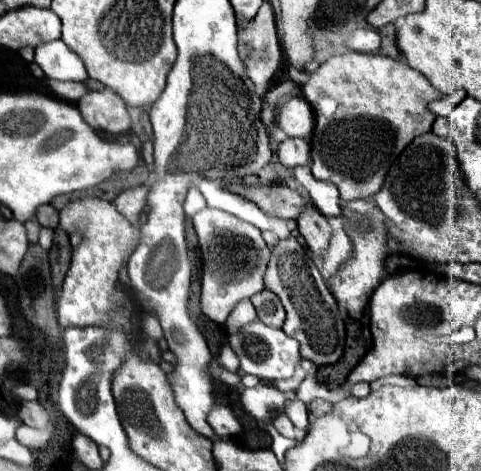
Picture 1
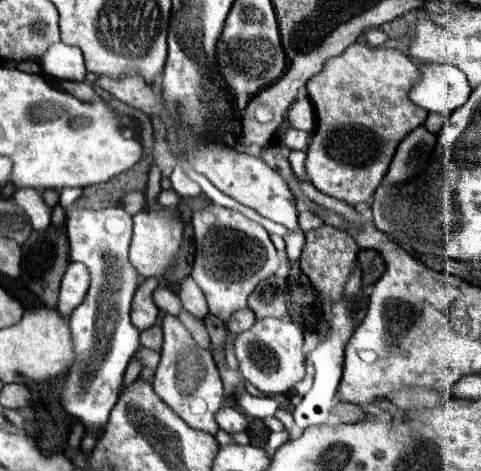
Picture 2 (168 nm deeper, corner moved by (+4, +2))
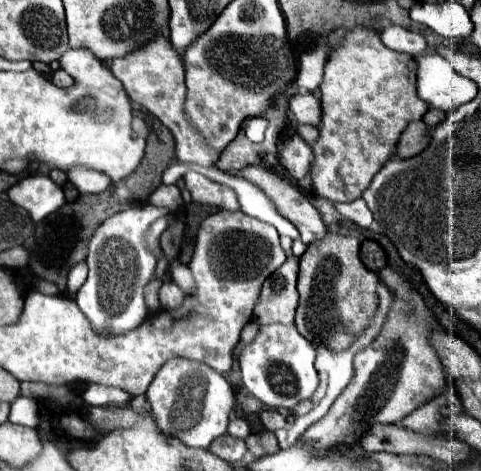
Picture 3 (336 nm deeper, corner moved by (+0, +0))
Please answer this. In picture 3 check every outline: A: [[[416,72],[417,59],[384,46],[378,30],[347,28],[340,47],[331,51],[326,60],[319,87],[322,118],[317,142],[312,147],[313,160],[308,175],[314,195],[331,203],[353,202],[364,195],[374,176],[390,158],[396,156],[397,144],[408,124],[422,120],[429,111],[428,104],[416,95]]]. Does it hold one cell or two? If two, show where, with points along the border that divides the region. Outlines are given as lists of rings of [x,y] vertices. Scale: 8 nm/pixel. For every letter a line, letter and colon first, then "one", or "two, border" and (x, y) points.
A: one

